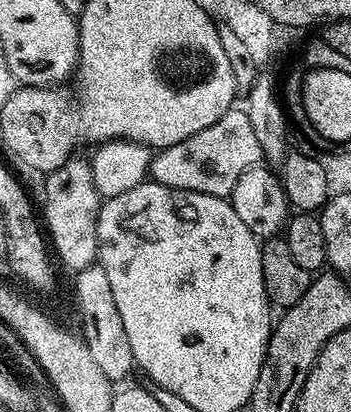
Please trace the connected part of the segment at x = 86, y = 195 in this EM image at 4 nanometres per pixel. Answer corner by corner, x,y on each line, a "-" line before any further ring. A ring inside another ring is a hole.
81,157
70,158
63,166
49,171
45,175
46,218
44,214
44,226
48,231
48,238
52,243
53,253
56,258
56,253
58,253
59,260
70,269
70,272
87,270
90,266
95,265
98,256
98,207
100,205
100,195
92,178
90,163
85,157
83,159

